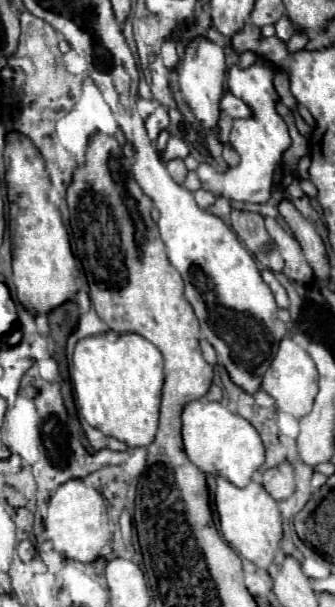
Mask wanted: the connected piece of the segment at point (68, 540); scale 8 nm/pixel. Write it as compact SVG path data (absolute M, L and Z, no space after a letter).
M67 480L67 484L61 484L51 494L45 530L49 540L53 542L53 548L65 558L79 560L85 564L95 562L101 556L101 548L111 540L107 502L95 488L87 486L83 480Z

